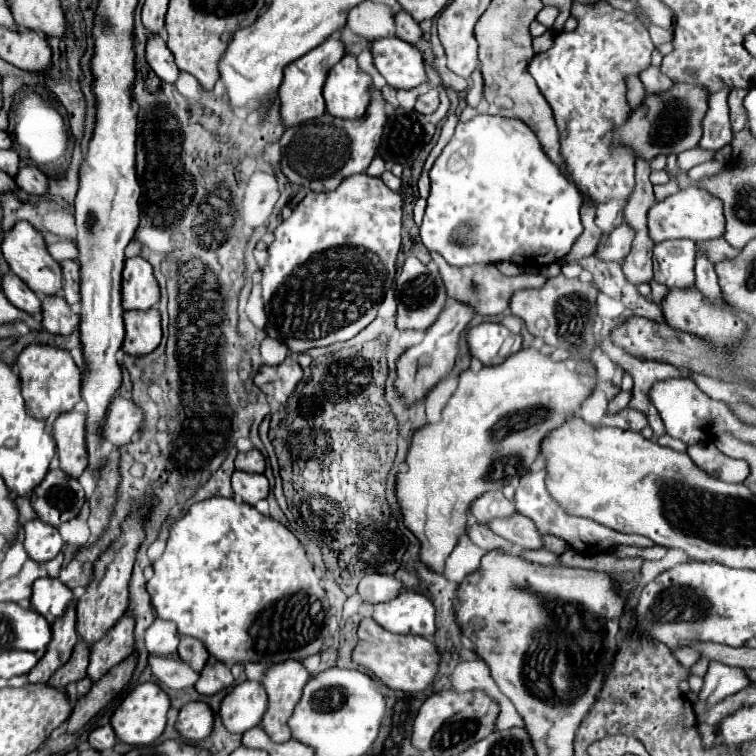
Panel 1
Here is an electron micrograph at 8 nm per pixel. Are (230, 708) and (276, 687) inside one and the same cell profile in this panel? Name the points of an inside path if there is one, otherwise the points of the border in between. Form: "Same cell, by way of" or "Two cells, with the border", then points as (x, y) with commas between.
Two cells, with the border (261, 726), (262, 718), (264, 718), (264, 714), (266, 714), (266, 710), (268, 709), (268, 695), (266, 689), (264, 688), (264, 685), (262, 684)

